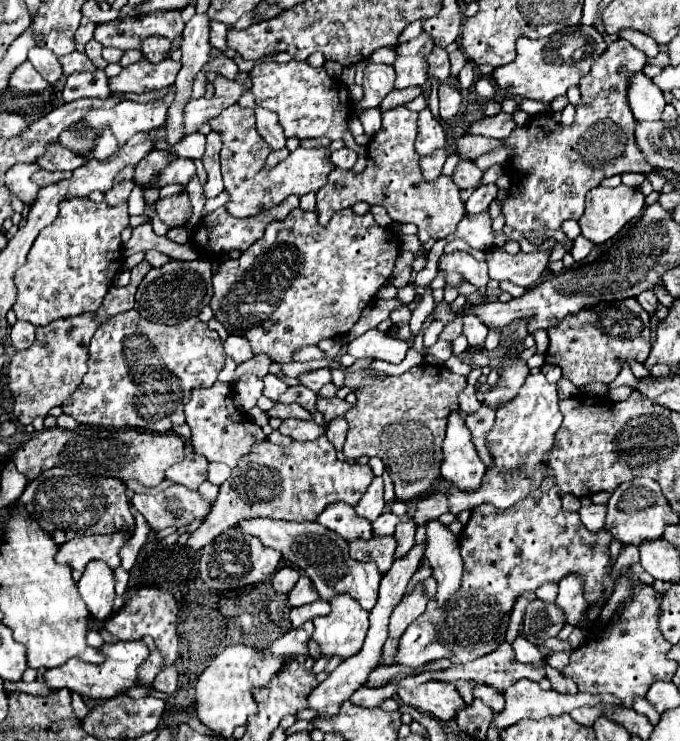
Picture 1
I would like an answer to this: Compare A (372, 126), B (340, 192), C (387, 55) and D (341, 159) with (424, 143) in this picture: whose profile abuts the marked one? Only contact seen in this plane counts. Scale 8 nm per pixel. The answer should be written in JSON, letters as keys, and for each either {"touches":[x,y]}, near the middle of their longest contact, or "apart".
{"A":"apart","B":{"touches":[415,136]},"C":"apart","D":"apart"}

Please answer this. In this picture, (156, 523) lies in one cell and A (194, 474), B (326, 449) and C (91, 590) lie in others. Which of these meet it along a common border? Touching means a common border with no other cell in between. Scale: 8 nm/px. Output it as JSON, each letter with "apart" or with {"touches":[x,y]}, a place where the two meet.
{"A":{"touches":[186,486]},"B":{"touches":[208,513]},"C":"apart"}

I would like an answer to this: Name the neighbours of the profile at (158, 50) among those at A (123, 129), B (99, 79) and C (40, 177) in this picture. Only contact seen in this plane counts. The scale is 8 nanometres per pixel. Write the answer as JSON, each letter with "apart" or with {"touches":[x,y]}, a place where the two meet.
{"A":"apart","B":"apart","C":"apart"}

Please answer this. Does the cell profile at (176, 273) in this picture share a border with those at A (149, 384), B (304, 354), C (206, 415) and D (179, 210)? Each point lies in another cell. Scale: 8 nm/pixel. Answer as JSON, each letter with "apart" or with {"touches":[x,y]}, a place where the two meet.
{"A":{"touches":[161,322]},"B":"apart","C":"apart","D":"apart"}

